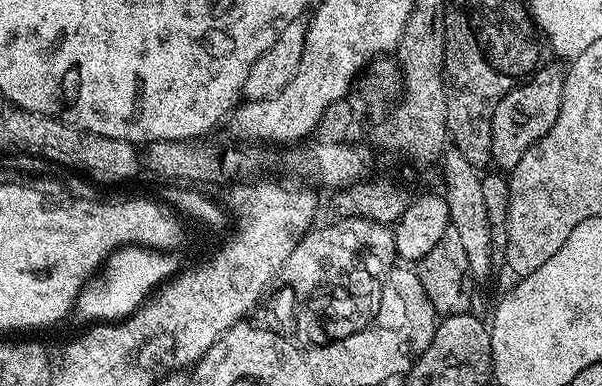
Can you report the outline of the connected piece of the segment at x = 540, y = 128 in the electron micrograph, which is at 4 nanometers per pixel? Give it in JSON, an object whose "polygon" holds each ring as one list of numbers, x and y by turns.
{"polygon":[[541,66,527,79,517,83,514,89,510,89,502,101,498,101,492,122,492,163,501,172,512,172,518,161,522,161,522,153,526,153,526,149,533,147,539,139,546,137,546,133,550,133,550,129,554,129,554,121,558,121,558,113,562,109,564,77,563,70]]}

